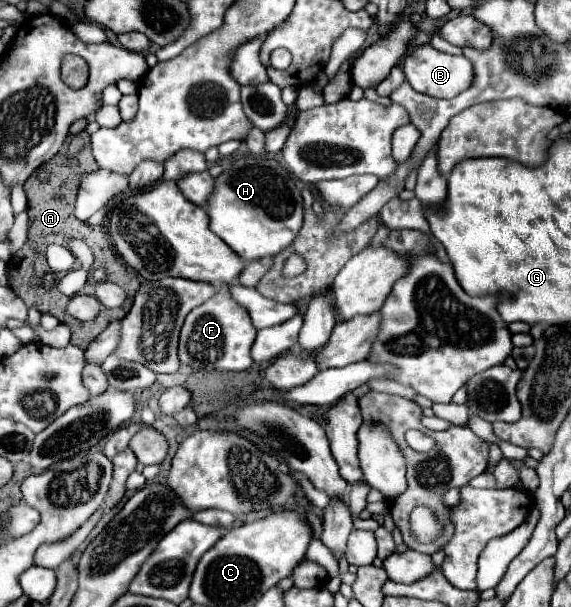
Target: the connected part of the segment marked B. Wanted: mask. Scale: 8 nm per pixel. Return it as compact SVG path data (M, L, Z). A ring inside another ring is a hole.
M431 44L417 46L411 54L407 54L401 60L401 68L405 72L407 82L421 94L433 96L433 98L453 98L459 92L467 90L473 80L473 64L465 56L451 56L445 52L435 50Z

